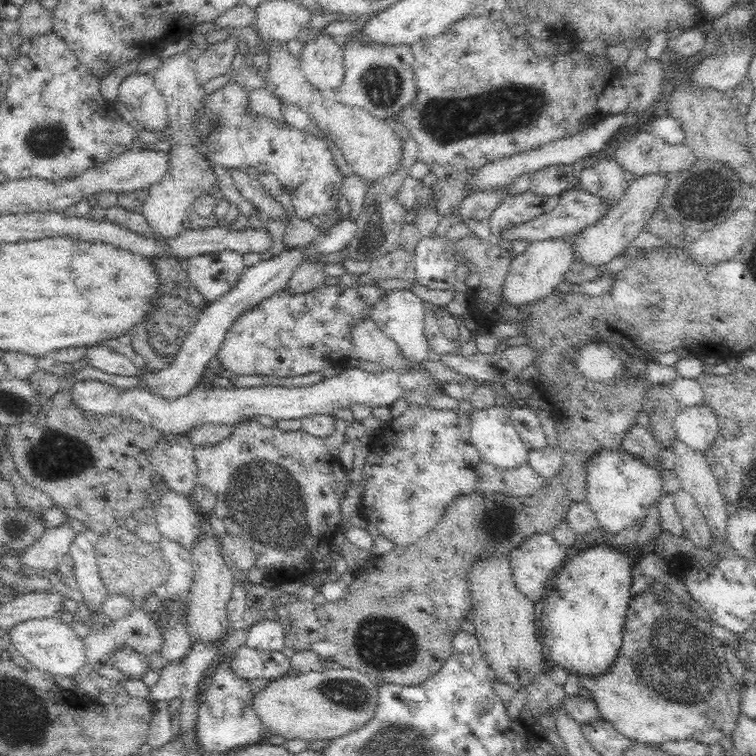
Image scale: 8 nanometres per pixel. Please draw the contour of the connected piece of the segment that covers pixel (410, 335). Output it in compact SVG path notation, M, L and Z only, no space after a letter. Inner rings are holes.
M410 289L387 291L387 294L372 306L369 315L378 328L398 346L407 360L418 363L429 358L429 347L424 336L425 307L423 302Z

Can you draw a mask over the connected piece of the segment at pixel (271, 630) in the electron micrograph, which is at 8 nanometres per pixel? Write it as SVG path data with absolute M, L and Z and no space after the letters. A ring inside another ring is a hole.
M262 619L247 629L244 645L258 651L281 651L285 646L285 629L276 620Z

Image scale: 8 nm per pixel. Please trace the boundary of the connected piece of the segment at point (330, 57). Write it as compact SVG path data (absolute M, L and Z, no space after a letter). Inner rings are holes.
M328 34L305 42L297 59L306 80L322 92L333 93L345 75L343 49Z

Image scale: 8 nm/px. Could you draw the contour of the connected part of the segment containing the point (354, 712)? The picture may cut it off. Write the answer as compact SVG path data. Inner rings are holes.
M336 666L326 670L310 670L302 674L292 672L276 680L270 680L262 692L253 692L252 709L270 735L280 735L284 739L330 740L342 736L358 726L366 724L378 706L378 683L358 670Z

